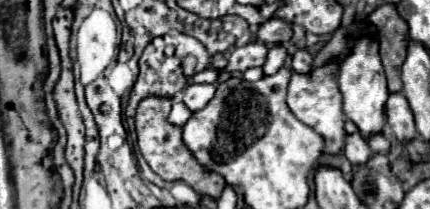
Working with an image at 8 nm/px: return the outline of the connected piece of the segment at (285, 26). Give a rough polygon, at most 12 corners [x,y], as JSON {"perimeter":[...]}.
{"perimeter":[[282,18],[260,26],[258,38],[266,44],[292,38],[292,26]]}

